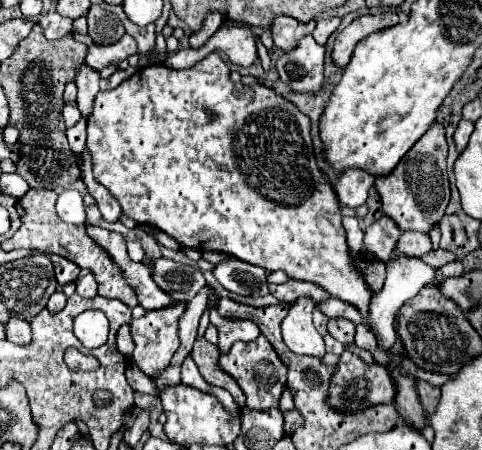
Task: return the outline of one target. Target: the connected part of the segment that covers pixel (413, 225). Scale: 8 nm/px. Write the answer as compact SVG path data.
M435 122L417 144L405 154L401 164L389 176L377 176L375 188L383 202L385 216L393 218L403 230L429 232L449 204L449 176L447 176L447 140L445 126Z

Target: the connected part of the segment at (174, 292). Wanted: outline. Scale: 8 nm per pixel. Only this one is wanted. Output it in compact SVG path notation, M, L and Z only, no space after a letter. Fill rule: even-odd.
M163 256L153 260L151 276L153 276L153 282L163 292L173 296L173 300L187 300L189 302L207 284L205 276L199 268L179 264L179 262L173 262Z

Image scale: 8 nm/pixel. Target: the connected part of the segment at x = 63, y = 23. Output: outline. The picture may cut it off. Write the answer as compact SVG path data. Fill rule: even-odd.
M49 12L39 18L39 24L47 36L47 40L59 40L73 32L73 20L63 18L59 12Z

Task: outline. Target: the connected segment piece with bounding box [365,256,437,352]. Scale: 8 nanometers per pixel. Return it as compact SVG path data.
M401 256L397 260L389 260L387 262L387 278L385 284L379 292L373 292L373 300L369 304L369 318L367 318L367 330L373 332L375 340L377 340L377 350L381 352L389 352L397 340L397 332L395 332L395 316L401 310L401 306L415 298L419 294L419 290L425 284L431 284L437 278L437 268L427 266L421 258L417 256Z

